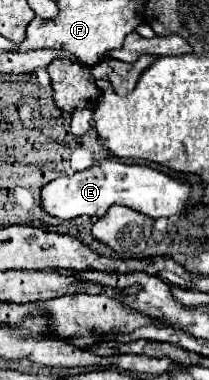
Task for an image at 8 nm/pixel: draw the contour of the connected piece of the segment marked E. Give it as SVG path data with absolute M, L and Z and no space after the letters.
M100 160L94 166L76 172L74 176L62 176L52 180L42 190L42 208L56 218L70 220L76 216L104 216L110 206L120 204L138 210L150 218L170 218L186 214L192 184L172 178L146 164L124 164L118 160Z

